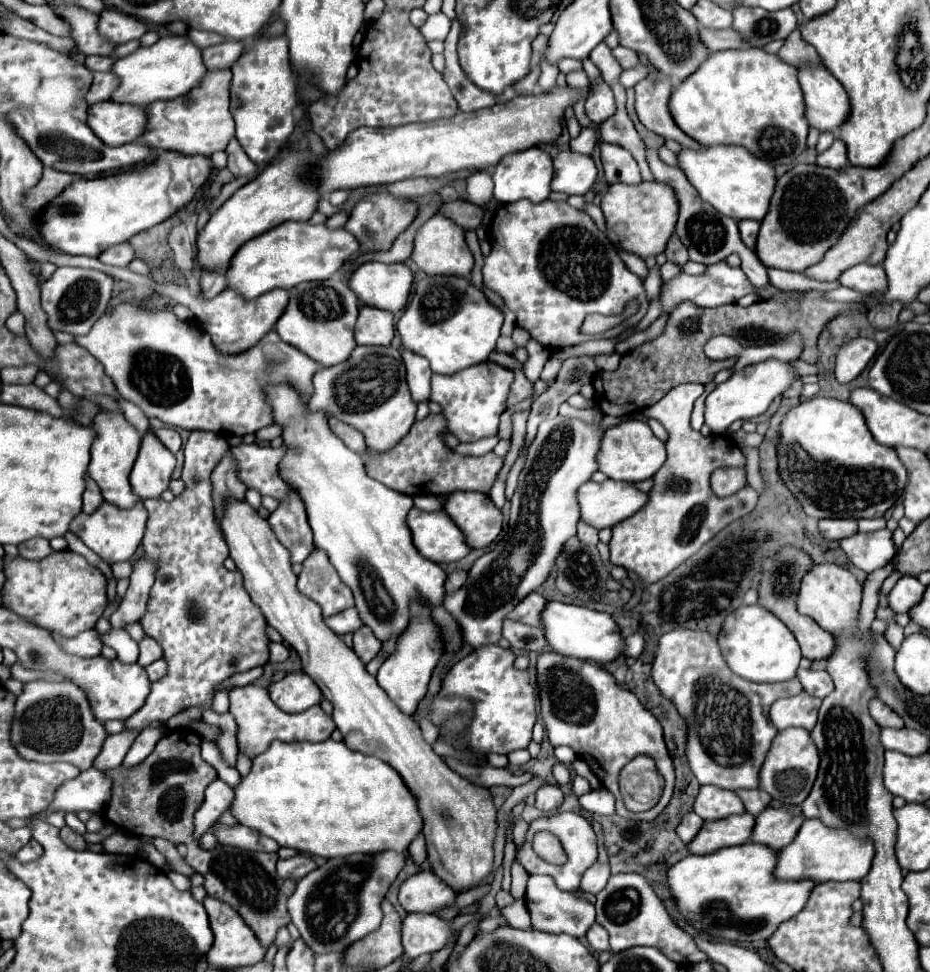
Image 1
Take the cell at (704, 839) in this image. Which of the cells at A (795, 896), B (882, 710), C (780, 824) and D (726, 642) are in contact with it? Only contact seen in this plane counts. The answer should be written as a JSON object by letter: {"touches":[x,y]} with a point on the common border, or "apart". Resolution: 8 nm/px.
{"A":{"touches":[718,849]},"B":"apart","C":{"touches":[752,828]},"D":"apart"}

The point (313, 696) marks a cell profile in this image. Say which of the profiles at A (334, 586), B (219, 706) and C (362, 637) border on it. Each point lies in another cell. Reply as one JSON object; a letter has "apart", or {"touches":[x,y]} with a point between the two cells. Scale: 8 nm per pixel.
{"A":"apart","B":"apart","C":"apart"}

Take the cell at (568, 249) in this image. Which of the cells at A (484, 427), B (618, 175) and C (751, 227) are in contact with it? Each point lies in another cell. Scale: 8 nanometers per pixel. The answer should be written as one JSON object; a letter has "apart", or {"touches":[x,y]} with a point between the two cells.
{"A":"apart","B":"apart","C":"apart"}

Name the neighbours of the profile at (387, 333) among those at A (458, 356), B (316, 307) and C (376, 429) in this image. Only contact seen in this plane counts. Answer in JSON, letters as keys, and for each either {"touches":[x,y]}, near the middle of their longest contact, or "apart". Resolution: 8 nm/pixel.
{"A":{"touches":[395,328]},"B":{"touches":[354,325]},"C":{"touches":[375,345]}}

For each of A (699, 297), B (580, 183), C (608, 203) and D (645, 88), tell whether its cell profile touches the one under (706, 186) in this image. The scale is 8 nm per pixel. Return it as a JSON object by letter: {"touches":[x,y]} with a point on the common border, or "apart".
{"A":"apart","B":"apart","C":"apart","D":{"touches":[693,149]}}

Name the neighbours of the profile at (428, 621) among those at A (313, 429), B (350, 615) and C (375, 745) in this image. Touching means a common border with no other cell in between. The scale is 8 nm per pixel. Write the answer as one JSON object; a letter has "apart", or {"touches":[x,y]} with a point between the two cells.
{"A":{"touches":[436,623]},"B":"apart","C":{"touches":[391,699]}}

